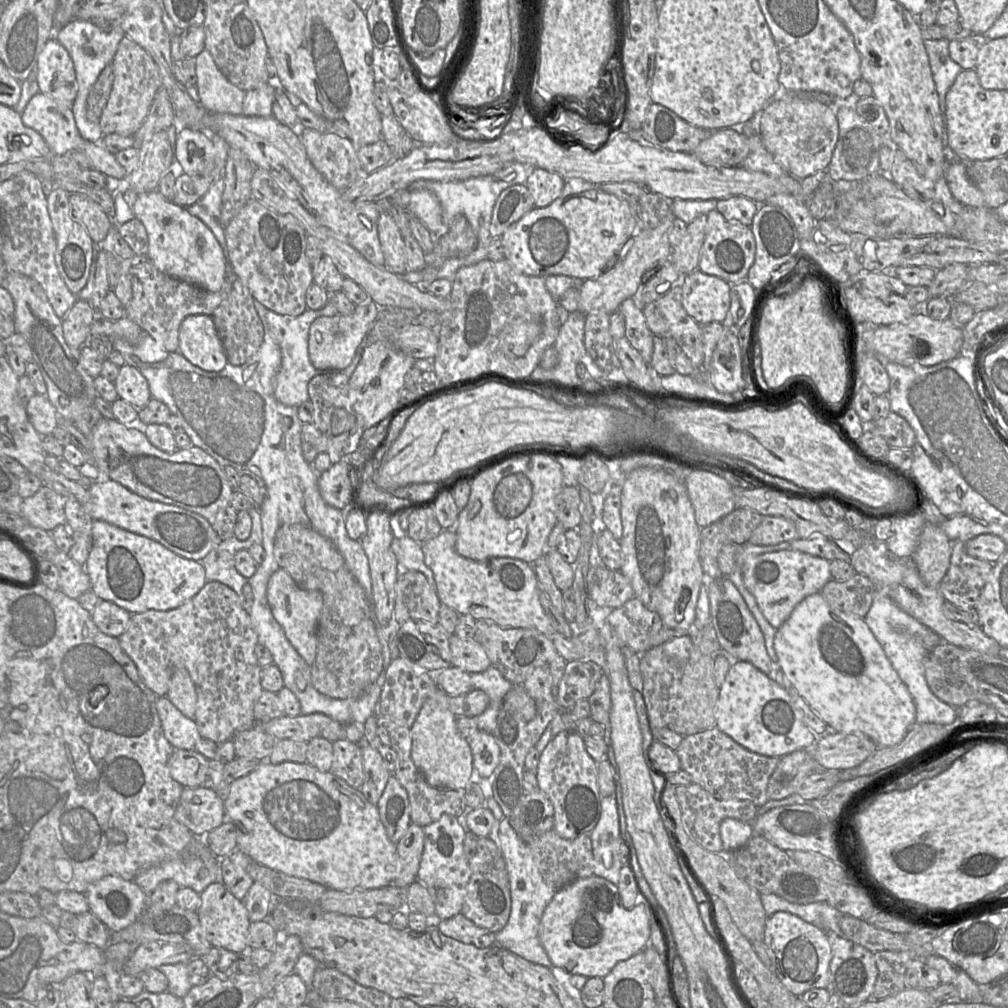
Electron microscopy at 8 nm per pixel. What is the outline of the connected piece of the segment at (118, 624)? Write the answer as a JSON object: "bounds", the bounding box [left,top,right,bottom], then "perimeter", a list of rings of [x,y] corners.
{"bounds":[91,601,131,637],"perimeter":[[[100,601],[91,617],[101,632],[112,637],[121,636],[128,628],[131,613],[109,601]]]}

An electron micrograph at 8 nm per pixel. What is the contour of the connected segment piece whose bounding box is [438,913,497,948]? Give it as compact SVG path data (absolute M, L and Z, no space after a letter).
M457 914L448 919L442 919L438 924L442 934L460 941L471 944L477 948L488 948L497 945L495 933L475 925L463 914Z

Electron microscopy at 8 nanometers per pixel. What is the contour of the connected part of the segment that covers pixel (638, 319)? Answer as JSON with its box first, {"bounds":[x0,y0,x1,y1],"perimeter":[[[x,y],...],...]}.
{"bounds":[619,298,654,364],"perimeter":[[[632,298],[624,300],[619,310],[625,317],[625,337],[642,358],[651,364],[654,335],[647,326],[642,310],[636,305]]]}

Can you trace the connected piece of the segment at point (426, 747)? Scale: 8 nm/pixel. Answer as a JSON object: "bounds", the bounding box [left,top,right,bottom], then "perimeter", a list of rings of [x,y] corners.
{"bounds":[409,698,474,790],"perimeter":[[[429,698],[422,706],[413,725],[409,728],[412,738],[411,759],[427,783],[433,787],[462,790],[471,781],[474,782],[474,767],[471,748],[467,739],[458,731],[456,718],[457,716],[447,707],[441,705],[434,698]]]}

